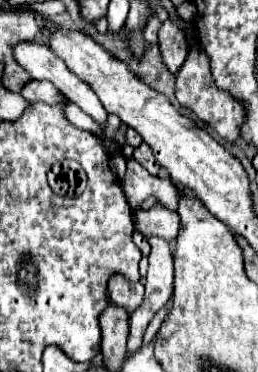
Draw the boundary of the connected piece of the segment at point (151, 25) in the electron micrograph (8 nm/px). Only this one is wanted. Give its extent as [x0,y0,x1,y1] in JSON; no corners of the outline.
[143,16,162,44]

